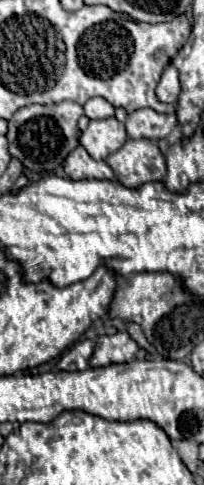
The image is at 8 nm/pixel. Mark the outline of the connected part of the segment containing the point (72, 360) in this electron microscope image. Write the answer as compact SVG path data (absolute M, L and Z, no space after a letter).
M85 339L85 341L77 341L67 353L63 353L63 357L59 359L59 369L63 371L85 371L89 369L89 359L93 355L93 339Z

